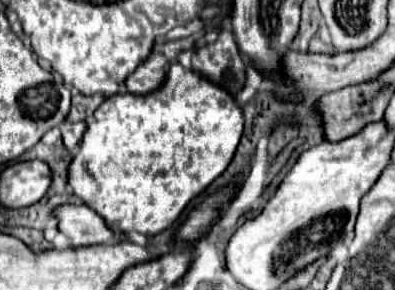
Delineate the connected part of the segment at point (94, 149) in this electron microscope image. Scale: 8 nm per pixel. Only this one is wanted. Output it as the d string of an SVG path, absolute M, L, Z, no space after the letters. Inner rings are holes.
M174 62L162 82L160 88L148 92L148 94L130 94L130 92L120 92L120 94L114 94L114 96L108 96L100 108L94 112L94 120L88 124L86 128L86 134L82 138L82 144L80 144L80 152L74 156L72 164L70 164L70 174L68 174L68 184L72 186L74 194L84 200L92 210L96 210L104 220L108 220L108 224L114 224L118 222L120 230L122 232L140 232L144 236L154 236L166 228L170 228L178 216L182 214L182 210L188 206L188 202L192 198L196 198L212 180L216 180L230 164L234 152L236 152L236 146L240 142L240 136L242 136L242 128L244 128L244 114L242 114L242 108L238 106L236 98L222 86L210 82L208 78L204 78L202 74L194 72L194 70L186 70L182 68L178 62Z

